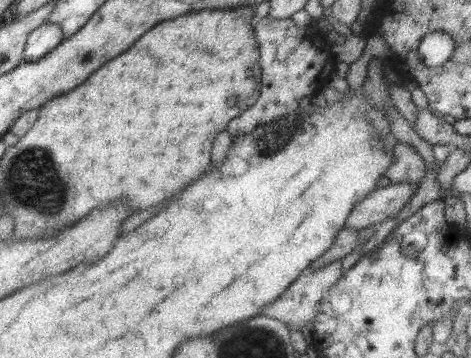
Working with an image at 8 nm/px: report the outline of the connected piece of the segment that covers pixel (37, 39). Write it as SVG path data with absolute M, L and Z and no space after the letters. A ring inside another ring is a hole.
M43 23L29 32L25 40L22 61L36 62L49 51L52 51L62 40L62 31L57 24Z

